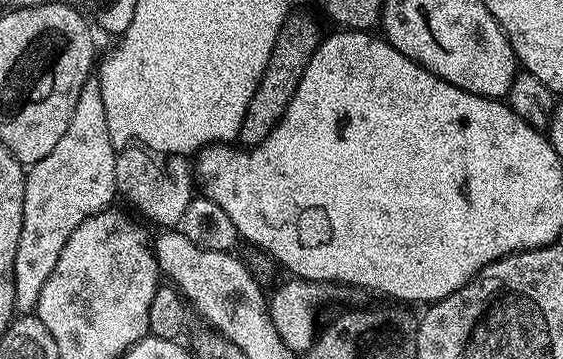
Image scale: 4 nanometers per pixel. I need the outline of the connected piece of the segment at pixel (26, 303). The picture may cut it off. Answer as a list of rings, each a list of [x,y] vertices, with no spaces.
[[[97,80],[84,83],[80,99],[64,136],[35,165],[29,166],[24,183],[24,227],[20,227],[20,247],[16,247],[16,310],[26,315],[37,310],[40,291],[48,283],[48,275],[64,251],[64,243],[84,219],[111,208],[116,201],[114,176],[118,154],[108,135],[108,119],[104,119],[104,95]]]

